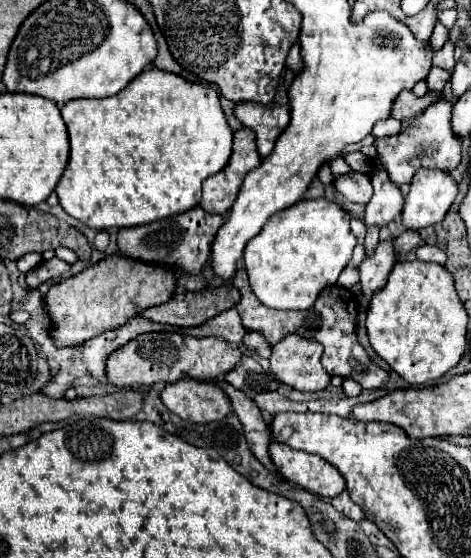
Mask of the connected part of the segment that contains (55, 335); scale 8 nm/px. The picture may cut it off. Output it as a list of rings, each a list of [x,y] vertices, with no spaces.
[[[118,254],[108,256],[98,264],[88,266],[80,274],[50,286],[44,296],[44,308],[52,322],[50,338],[58,348],[80,346],[98,334],[116,330],[136,314],[168,302],[174,286],[176,276],[172,270],[164,270],[162,266],[144,266],[144,262]]]

